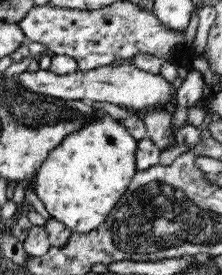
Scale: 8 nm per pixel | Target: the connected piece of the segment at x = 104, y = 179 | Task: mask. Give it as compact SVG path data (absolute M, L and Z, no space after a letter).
M93 107L93 121L87 121L81 129L69 133L57 147L51 149L45 161L36 173L36 186L34 192L41 199L50 217L54 217L64 223L72 232L87 233L94 230L105 217L111 213L111 209L127 192L128 186L136 173L136 151L138 141L129 133L129 130L108 113Z

